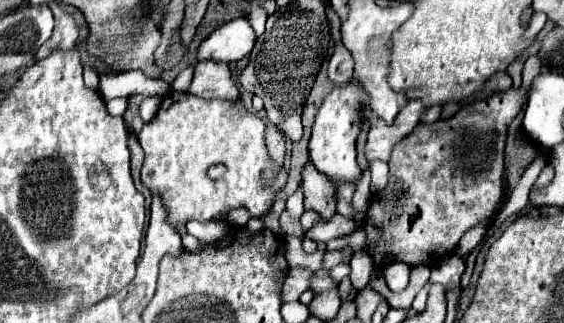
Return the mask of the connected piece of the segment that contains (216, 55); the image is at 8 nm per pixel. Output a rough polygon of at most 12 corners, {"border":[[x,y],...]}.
{"border":[[246,17],[218,27],[198,59],[234,63],[254,47]]}

